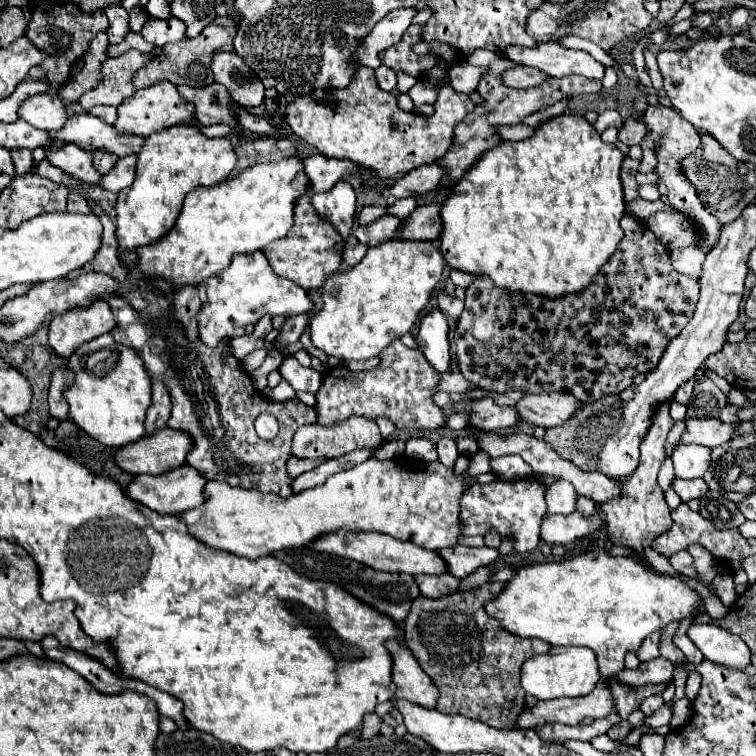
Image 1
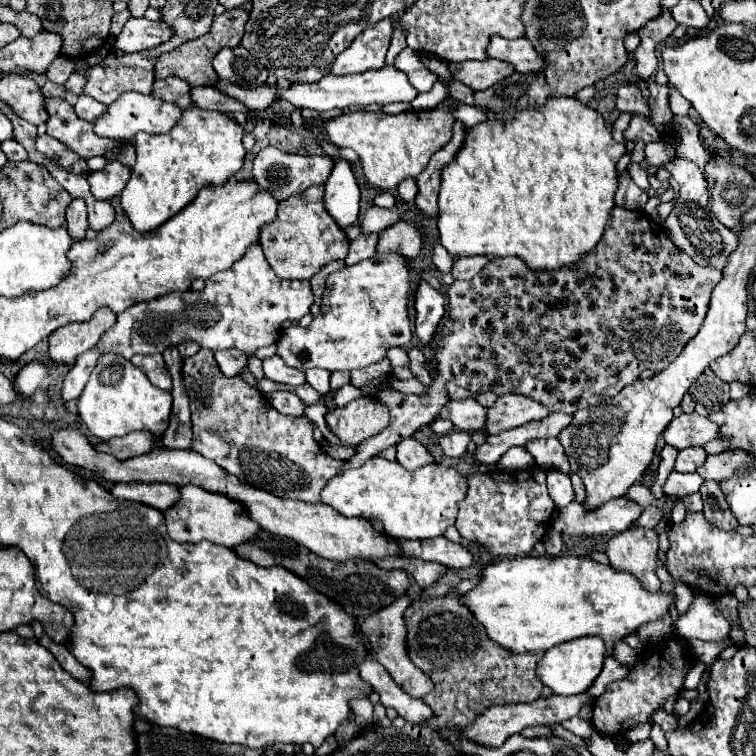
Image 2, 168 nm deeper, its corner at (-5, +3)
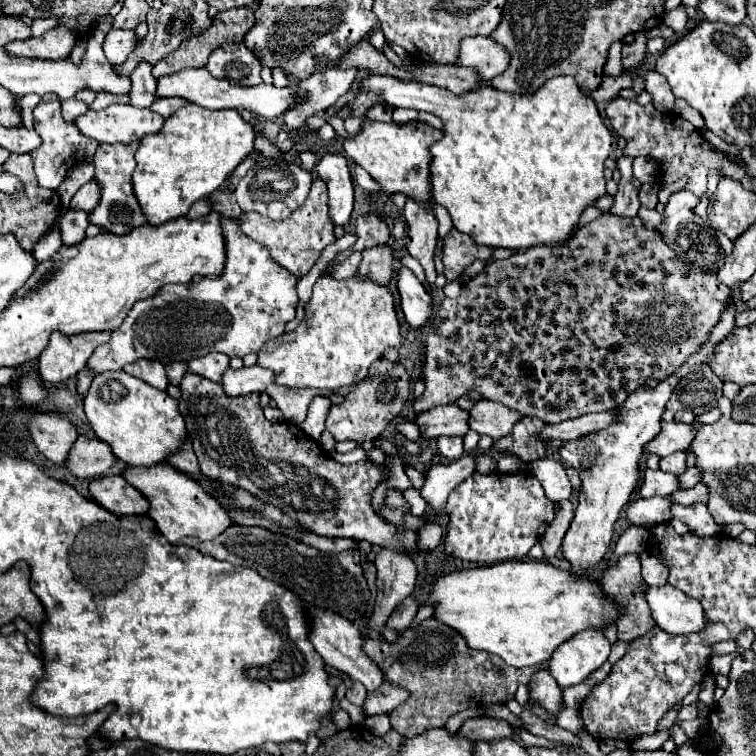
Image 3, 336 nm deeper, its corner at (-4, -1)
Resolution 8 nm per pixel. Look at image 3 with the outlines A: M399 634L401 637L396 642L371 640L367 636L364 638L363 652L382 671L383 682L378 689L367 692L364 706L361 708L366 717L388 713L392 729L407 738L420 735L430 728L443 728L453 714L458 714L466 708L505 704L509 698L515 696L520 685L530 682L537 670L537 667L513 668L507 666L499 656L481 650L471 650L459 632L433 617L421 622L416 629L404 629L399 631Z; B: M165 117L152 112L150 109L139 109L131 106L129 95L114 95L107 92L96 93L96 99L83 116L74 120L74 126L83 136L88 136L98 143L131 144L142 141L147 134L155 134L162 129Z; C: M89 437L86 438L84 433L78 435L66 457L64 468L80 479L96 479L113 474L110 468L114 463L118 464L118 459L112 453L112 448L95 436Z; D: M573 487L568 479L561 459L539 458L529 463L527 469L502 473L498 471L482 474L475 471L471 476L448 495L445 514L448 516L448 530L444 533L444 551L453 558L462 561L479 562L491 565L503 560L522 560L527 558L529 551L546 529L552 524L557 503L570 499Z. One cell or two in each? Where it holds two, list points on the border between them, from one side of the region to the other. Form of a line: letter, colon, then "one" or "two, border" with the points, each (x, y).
A: two, border (383, 681), (386, 680), (402, 687), (408, 693), (407, 698), (388, 713)
B: two, border (128, 103), (111, 104), (97, 110), (89, 109)
C: one
D: two, border (526, 469), (533, 475), (544, 493), (555, 504)

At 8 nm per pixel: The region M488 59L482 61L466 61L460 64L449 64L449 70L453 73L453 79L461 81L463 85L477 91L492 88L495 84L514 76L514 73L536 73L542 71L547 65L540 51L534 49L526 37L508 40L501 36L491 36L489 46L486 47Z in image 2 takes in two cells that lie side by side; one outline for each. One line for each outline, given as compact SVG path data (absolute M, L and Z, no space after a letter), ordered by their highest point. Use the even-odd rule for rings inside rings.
M498 35L491 36L486 55L512 65L516 73L540 72L547 65L544 56L526 37L508 40Z
M493 58L449 64L449 70L453 73L453 79L473 89L474 93L492 88L515 73L512 65Z

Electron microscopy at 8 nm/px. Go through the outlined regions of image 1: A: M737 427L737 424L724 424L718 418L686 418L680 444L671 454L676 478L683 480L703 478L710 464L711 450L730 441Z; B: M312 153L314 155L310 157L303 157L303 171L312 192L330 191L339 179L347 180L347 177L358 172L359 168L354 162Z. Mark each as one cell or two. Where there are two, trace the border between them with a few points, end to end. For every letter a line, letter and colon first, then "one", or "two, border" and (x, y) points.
A: two, border (680, 444), (696, 443), (706, 446), (710, 450)
B: one

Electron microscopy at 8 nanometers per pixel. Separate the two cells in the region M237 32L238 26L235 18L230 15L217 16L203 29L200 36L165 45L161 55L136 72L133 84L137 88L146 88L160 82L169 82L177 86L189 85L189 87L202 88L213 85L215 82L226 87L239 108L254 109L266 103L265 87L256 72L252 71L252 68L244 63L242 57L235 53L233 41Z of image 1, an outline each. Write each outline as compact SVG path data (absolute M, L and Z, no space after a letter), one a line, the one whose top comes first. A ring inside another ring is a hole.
M227 15L215 17L214 21L203 29L200 36L194 39L182 39L175 43L169 43L163 47L162 54L155 57L146 66L141 67L133 78L133 84L137 88L155 86L160 82L169 82L174 85L189 85L189 87L202 88L213 85L214 77L211 61L216 52L232 52L233 41L238 32L237 20Z
M235 51L216 52L211 61L215 83L226 87L239 108L254 109L265 99L265 87L252 68Z

